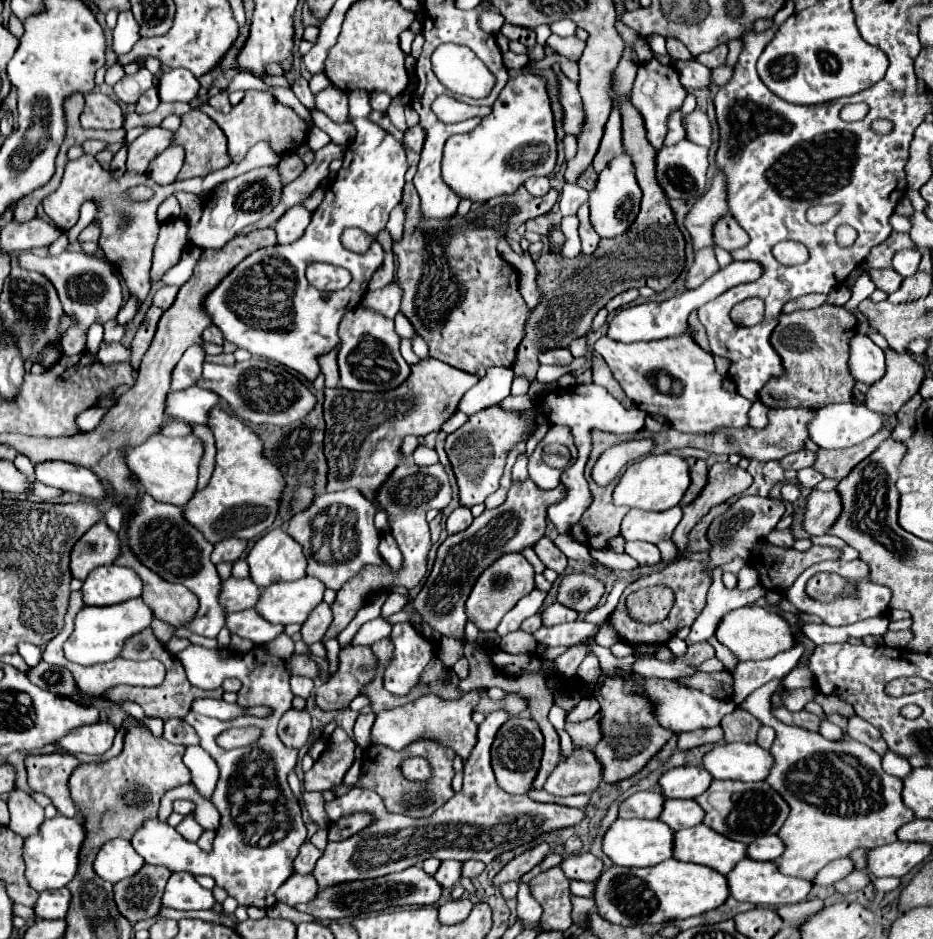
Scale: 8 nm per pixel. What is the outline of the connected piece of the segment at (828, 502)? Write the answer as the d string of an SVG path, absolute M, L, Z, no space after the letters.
M814 490L806 502L806 514L804 514L806 532L810 532L810 536L826 534L840 516L840 512L842 512L842 500L836 490L832 492Z

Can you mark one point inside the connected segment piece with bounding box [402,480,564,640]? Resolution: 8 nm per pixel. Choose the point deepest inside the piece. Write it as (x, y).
(519, 522)

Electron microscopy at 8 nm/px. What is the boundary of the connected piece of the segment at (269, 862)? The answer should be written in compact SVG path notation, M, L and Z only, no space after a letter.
M190 712L186 722L194 726L200 736L200 746L220 768L220 780L210 796L210 802L220 812L214 850L210 854L202 852L194 842L186 842L174 828L162 824L160 820L146 820L144 826L132 836L132 846L148 864L166 866L172 872L186 870L192 874L212 876L220 888L238 900L238 904L270 908L276 902L274 892L278 886L294 874L292 860L296 858L300 844L306 840L300 804L292 796L286 780L298 762L298 750L284 748L284 742L276 732L278 718L258 720L242 716L226 722L222 728L260 728L260 738L254 744L234 750L224 750L216 744L214 718Z

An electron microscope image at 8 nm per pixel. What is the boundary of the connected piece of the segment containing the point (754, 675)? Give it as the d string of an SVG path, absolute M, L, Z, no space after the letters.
M796 638L796 646L792 650L786 650L782 654L776 654L774 658L760 660L760 662L738 662L738 666L730 672L734 678L734 692L732 700L736 704L744 702L750 692L764 686L766 682L774 678L784 678L800 660L804 648L800 644L800 638Z

